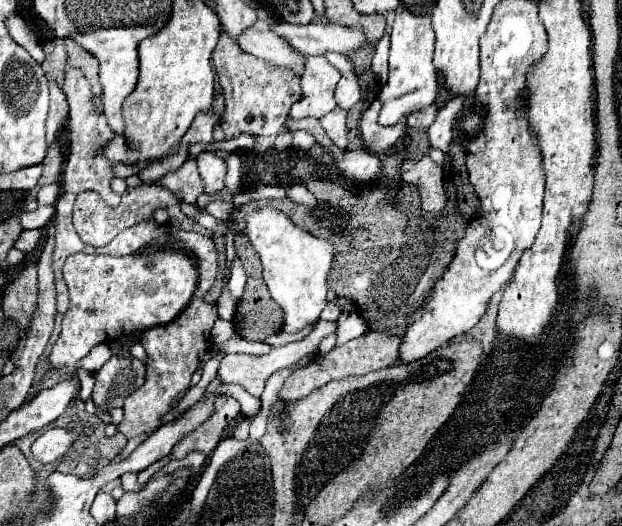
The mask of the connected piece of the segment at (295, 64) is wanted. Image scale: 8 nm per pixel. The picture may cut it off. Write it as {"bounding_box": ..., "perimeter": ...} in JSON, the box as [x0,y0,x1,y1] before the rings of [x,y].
{"bounding_box":[240,20,306,76],"perimeter":[[[258,20],[254,28],[246,30],[242,34],[240,46],[248,54],[262,58],[276,68],[288,70],[294,76],[302,76],[306,70],[306,54],[294,50],[290,42],[278,36],[266,20]]]}

